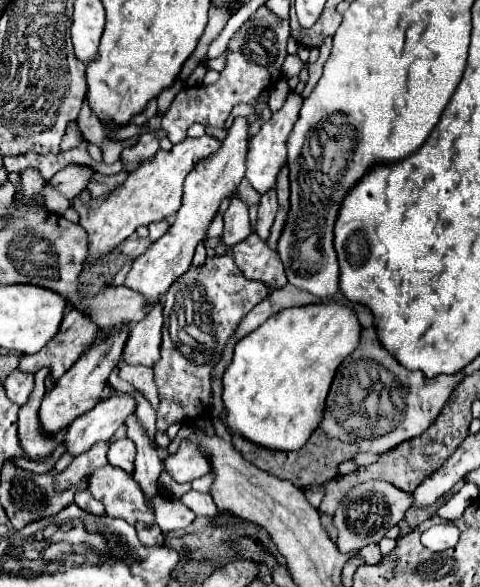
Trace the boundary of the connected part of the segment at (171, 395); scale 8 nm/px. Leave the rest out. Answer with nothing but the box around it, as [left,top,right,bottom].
[153,253,269,431]

